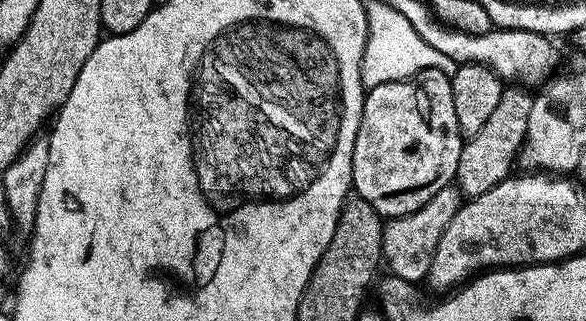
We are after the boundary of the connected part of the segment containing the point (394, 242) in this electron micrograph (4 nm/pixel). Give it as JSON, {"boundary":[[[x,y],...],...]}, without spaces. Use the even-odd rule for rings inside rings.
{"boundary":[[[450,184],[440,189],[431,200],[427,200],[427,204],[423,204],[423,208],[419,208],[407,216],[388,219],[384,223],[385,231],[383,232],[381,253],[387,266],[389,262],[388,273],[392,277],[402,278],[410,284],[424,283],[428,279],[431,260],[435,256],[435,248],[439,244],[439,236],[443,236],[443,228],[447,228],[447,224],[451,224],[451,216],[455,216],[462,201],[463,195],[460,189]]]}

